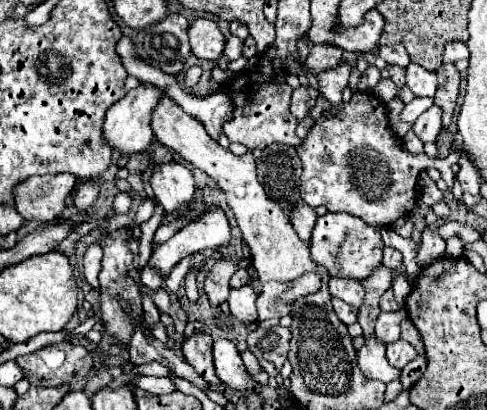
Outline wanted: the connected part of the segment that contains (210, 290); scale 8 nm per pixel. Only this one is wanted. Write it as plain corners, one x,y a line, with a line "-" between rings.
219,260
205,278
205,292
209,296
209,302
213,308
219,308
229,298
229,278
237,266
231,260

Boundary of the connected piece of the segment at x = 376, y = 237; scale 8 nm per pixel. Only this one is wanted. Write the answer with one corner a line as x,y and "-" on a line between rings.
327,212
325,216
317,218
317,224
313,228
313,238
309,244
313,260
327,268
331,278
353,278
353,280
365,280
369,278
383,262
383,240
381,232
363,222
357,216
349,214
335,214

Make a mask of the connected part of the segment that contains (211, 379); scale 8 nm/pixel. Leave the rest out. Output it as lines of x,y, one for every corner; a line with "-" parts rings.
205,332
191,336
183,342
183,356
185,360
203,376
211,386
223,386
223,382
215,374
213,366
213,338

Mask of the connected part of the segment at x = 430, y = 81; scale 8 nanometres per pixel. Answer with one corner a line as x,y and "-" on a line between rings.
409,64
407,66
407,86
417,96
435,96
437,74
431,70
425,70
419,64

